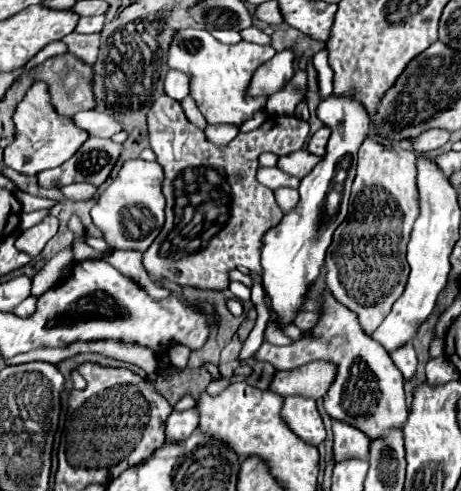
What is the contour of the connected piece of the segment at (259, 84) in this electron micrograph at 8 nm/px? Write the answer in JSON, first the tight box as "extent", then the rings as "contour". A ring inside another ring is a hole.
{"extent":[247,49,293,97],"contour":[[[283,49],[275,53],[273,59],[263,63],[255,73],[247,87],[249,97],[271,97],[273,93],[279,93],[285,83],[293,77],[293,49]]]}

